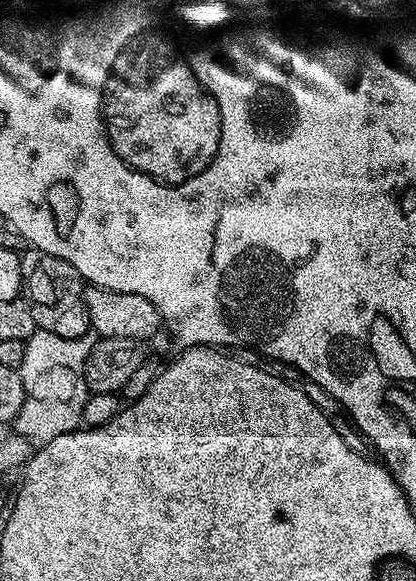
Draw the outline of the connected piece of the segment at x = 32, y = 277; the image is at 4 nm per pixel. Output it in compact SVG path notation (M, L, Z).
M31 247L25 248L19 259L23 283L22 295L28 301L32 319L36 321L38 330L65 339L78 339L89 334L91 326L86 307L86 287L76 269L58 257Z

